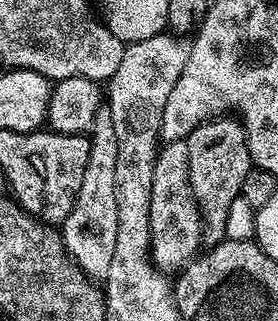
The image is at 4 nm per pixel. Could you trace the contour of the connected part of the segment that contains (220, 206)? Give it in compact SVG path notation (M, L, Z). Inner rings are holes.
M232 115L218 116L199 125L185 139L185 145L189 155L191 190L201 207L204 243L209 246L220 244L226 239L225 227L231 202L241 195L243 178L247 178L250 168L254 167L253 159L249 156L245 127Z

